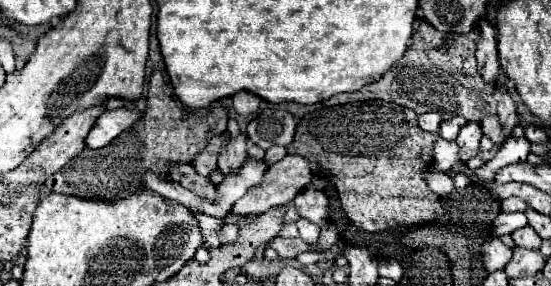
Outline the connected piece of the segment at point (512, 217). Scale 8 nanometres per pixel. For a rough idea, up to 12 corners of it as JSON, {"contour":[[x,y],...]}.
{"contour":[[514,212],[496,218],[498,232],[512,234],[526,226],[526,214]]}

